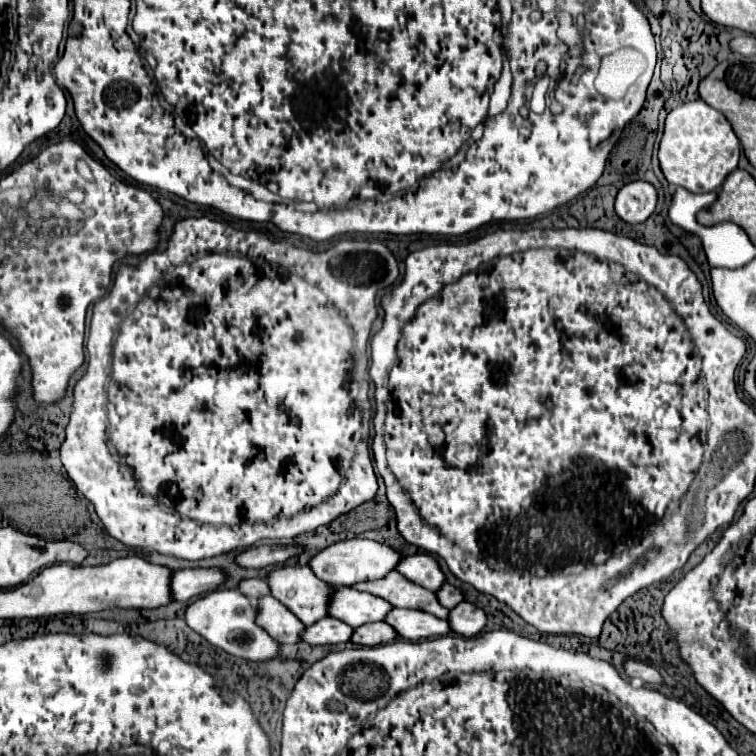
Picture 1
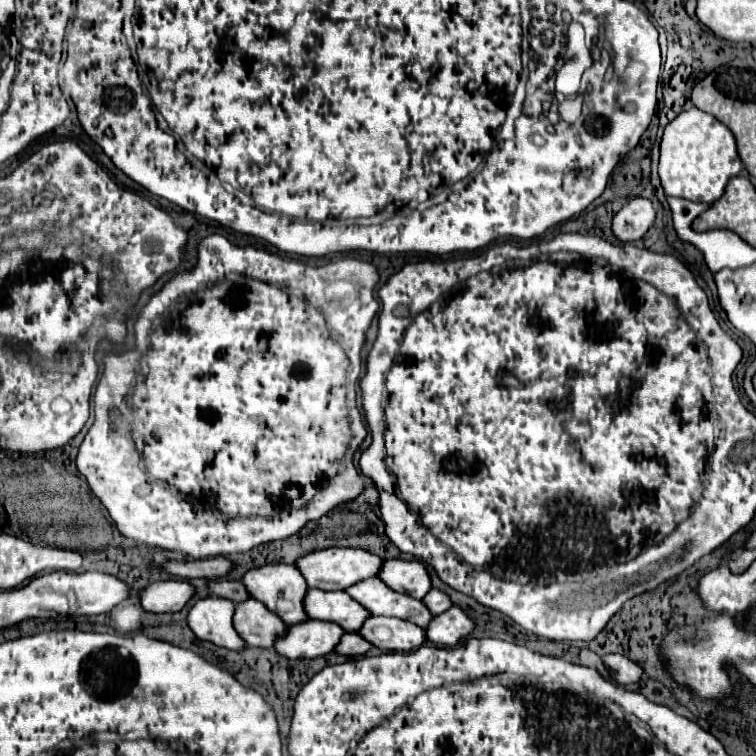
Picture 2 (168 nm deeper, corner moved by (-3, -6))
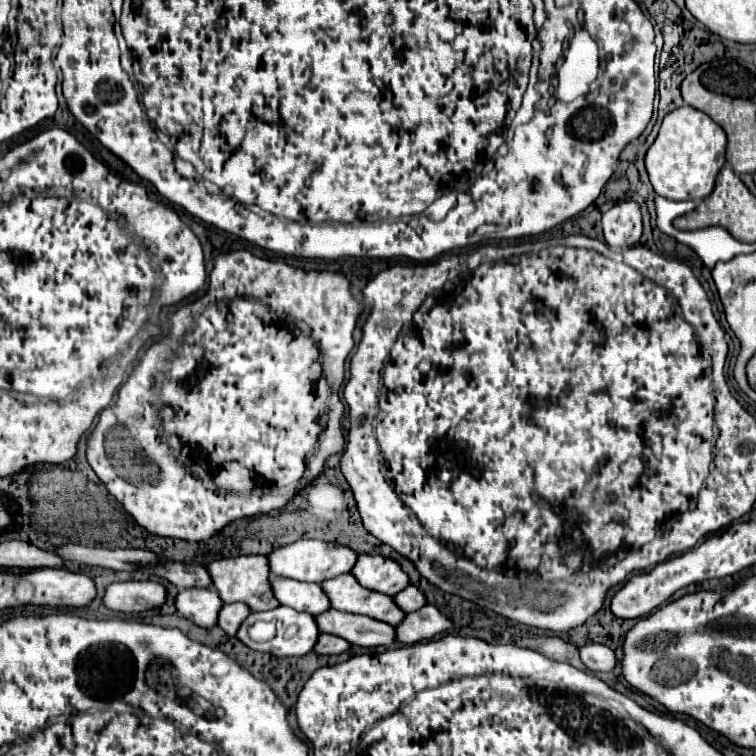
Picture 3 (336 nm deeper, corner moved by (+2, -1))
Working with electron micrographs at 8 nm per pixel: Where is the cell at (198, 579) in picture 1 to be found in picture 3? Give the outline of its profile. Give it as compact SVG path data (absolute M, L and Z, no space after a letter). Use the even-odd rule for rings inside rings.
M157 581L111 583L105 591L103 601L113 611L141 613L153 607L161 607L167 601L167 589Z

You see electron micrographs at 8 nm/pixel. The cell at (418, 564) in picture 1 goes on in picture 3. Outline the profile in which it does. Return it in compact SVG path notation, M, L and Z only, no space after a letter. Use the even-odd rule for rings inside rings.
M359 555L351 573L363 587L385 595L395 595L411 583L403 567L383 555Z

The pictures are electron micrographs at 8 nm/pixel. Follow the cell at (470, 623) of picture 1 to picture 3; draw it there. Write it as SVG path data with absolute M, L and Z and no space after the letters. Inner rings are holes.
M425 605L415 613L407 613L403 623L399 623L395 629L397 629L397 641L411 645L419 641L429 641L451 627L453 621L447 615L443 615L435 605Z

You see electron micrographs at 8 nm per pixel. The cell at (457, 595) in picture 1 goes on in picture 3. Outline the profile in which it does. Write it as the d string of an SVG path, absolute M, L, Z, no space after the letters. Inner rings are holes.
M415 585L405 587L405 589L403 589L399 595L395 595L393 599L395 599L395 603L397 603L405 613L411 613L411 611L421 609L423 605L427 605L425 593L423 593L419 587L415 587Z

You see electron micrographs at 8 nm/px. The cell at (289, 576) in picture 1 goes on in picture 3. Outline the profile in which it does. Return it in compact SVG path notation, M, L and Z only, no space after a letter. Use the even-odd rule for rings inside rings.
M265 555L229 557L229 559L213 561L207 569L211 573L213 587L219 591L219 595L225 603L243 601L253 611L269 611L269 609L279 607L279 601L275 601L275 595L271 593L271 571L269 571L269 561Z

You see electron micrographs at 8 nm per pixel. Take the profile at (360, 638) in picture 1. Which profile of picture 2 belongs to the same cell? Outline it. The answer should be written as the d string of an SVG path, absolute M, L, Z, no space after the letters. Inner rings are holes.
M346 632L346 634L340 638L340 642L338 642L338 646L336 646L334 652L342 654L342 656L362 656L362 654L366 654L370 648L372 648L372 646L368 646L368 642L364 642L364 638L360 638L360 634Z

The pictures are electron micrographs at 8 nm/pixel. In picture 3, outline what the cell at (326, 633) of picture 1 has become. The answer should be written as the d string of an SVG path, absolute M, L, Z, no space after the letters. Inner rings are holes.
M277 607L265 613L251 613L241 625L237 637L251 649L271 653L275 657L303 657L313 651L319 639L319 625L311 613L299 613L295 609ZM259 619L277 619L277 635L271 641L259 643L249 637L249 627Z

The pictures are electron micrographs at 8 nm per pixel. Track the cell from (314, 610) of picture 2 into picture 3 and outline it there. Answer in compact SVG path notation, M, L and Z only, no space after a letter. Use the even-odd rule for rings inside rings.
M275 577L271 581L273 593L279 599L281 605L291 607L295 611L305 611L305 613L325 613L331 609L327 595L317 583L301 583L301 581L291 581L283 577Z

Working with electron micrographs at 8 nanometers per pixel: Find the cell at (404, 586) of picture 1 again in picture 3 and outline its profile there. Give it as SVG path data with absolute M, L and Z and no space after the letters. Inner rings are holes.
M351 573L323 581L321 587L327 593L333 609L369 615L391 625L399 625L399 621L403 621L403 609L395 605L393 597L375 593L371 589L363 589L363 585L359 585L359 581L351 577Z

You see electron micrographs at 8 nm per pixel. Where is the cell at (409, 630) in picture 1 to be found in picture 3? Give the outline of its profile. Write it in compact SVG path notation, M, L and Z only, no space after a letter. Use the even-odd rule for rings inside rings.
M329 609L327 613L321 613L315 619L321 633L339 635L359 647L379 647L395 643L395 625L375 621L371 617Z

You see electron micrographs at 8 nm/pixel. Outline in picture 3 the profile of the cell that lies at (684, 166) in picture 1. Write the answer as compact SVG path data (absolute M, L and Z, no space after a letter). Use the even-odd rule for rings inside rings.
M683 105L665 115L659 135L647 151L645 167L657 195L673 201L705 199L713 187L719 169L725 165L725 131L705 113Z

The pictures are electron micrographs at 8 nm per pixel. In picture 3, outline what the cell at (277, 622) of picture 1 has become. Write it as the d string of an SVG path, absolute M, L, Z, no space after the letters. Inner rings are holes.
M241 601L239 603L231 603L231 605L225 605L221 611L219 611L219 621L217 625L229 633L229 635L237 635L239 631L239 625L251 615L251 609L247 609L247 605L243 605Z

